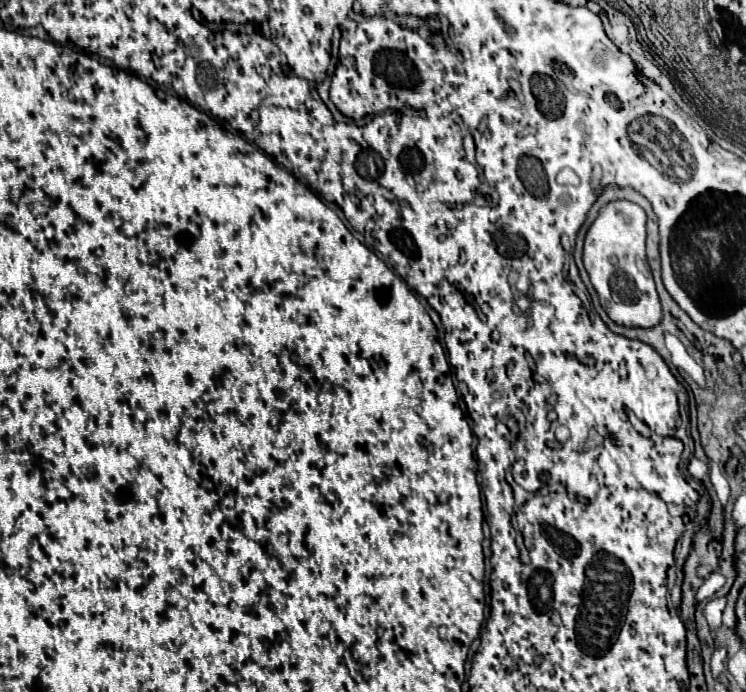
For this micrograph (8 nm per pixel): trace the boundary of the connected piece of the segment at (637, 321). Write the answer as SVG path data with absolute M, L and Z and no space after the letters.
M626 199L608 201L586 233L582 261L612 321L626 327L654 327L662 319L658 293L646 263L646 213L640 205Z

